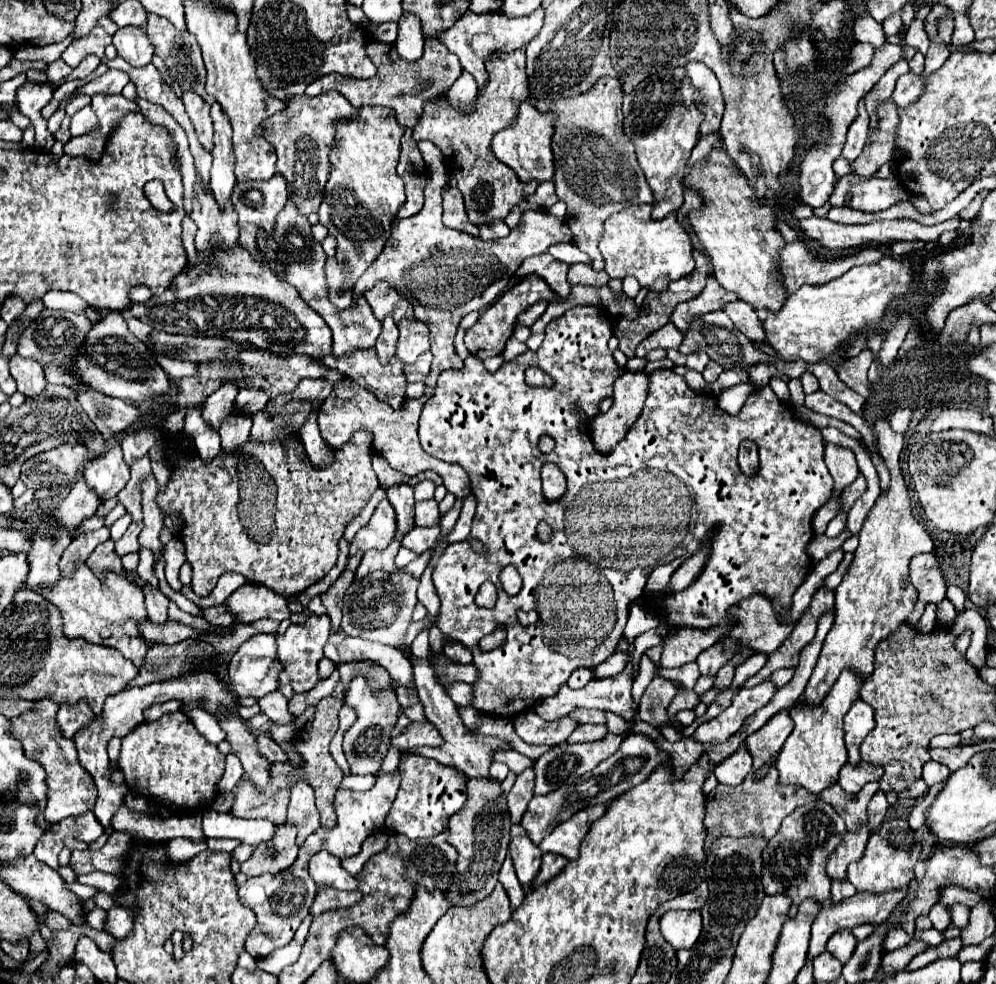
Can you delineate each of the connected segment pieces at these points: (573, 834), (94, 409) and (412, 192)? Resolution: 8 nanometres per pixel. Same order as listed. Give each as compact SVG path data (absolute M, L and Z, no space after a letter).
M593 805L593 807L587 807L587 809L577 811L567 821L559 823L551 831L551 835L547 835L539 843L539 849L543 853L549 853L551 851L551 853L563 855L569 861L577 859L577 855L579 855L579 843L585 837L589 823L593 823L595 819L599 819L603 815L603 809L605 809L605 805Z
M77 387L77 399L107 441L125 435L125 431L129 431L141 419L141 411L137 407L127 405L121 399L107 397L91 387Z
M407 129L405 135L401 137L401 159L399 159L397 173L405 181L405 193L407 193L407 201L399 209L399 215L397 215L397 219L403 219L421 211L423 187L427 183L427 169L417 149L417 143L411 135L411 129Z

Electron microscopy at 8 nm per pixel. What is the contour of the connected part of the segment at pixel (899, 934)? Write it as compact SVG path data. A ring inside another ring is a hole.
M891 929L889 933L887 933L887 937L885 937L885 943L883 943L883 953L889 953L889 951L895 951L895 949L899 949L899 947L903 947L903 945L907 945L909 943L909 935L903 931L903 929Z

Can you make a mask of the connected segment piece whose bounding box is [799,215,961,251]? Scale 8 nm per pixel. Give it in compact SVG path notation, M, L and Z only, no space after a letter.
M956 215L950 220L947 220L939 225L925 226L917 221L911 221L911 219L883 219L883 221L871 221L871 223L865 223L865 225L841 225L841 223L833 223L833 221L827 221L827 219L821 219L821 217L809 217L809 219L801 219L799 221L799 227L801 231L805 231L805 237L807 239L813 239L813 241L819 241L825 249L851 249L851 247L867 247L867 245L891 245L893 241L915 241L915 239L921 239L921 241L937 241L937 237L943 233L943 231L956 230L960 224L960 217Z

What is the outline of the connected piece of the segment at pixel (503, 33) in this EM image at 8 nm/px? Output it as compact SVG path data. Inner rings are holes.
M543 7L535 9L533 13L529 13L525 17L515 17L515 19L507 19L503 13L487 13L487 15L463 13L463 17L449 31L445 31L439 39L449 51L453 51L461 59L463 69L475 77L477 87L481 89L489 81L487 59L491 59L493 55L509 55L511 51L525 49L529 45L529 41L535 35L539 35L539 31L543 27L543 19L545 19Z

